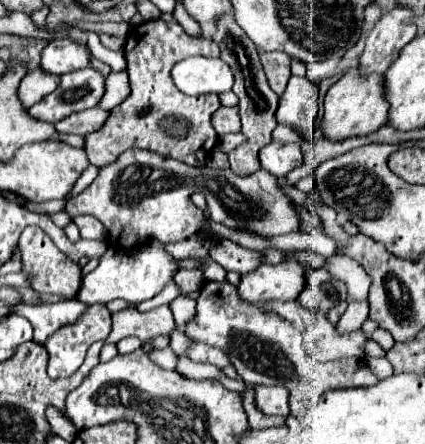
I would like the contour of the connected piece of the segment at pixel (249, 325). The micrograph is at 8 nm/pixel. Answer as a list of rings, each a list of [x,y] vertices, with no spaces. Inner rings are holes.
[[[206,282],[198,298],[198,308],[194,320],[184,326],[188,338],[216,346],[230,354],[240,378],[246,384],[266,384],[284,386],[290,390],[290,410],[292,416],[306,412],[308,402],[316,402],[322,392],[332,388],[358,388],[374,386],[378,378],[370,372],[362,358],[340,358],[330,362],[308,362],[306,354],[294,348],[294,336],[298,334],[294,326],[278,316],[276,312],[266,312],[260,306],[246,306],[236,294],[236,288],[228,282]]]

